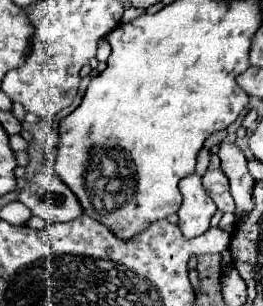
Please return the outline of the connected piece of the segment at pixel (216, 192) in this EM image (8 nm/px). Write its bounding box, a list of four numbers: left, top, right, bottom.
[203,154,235,212]

